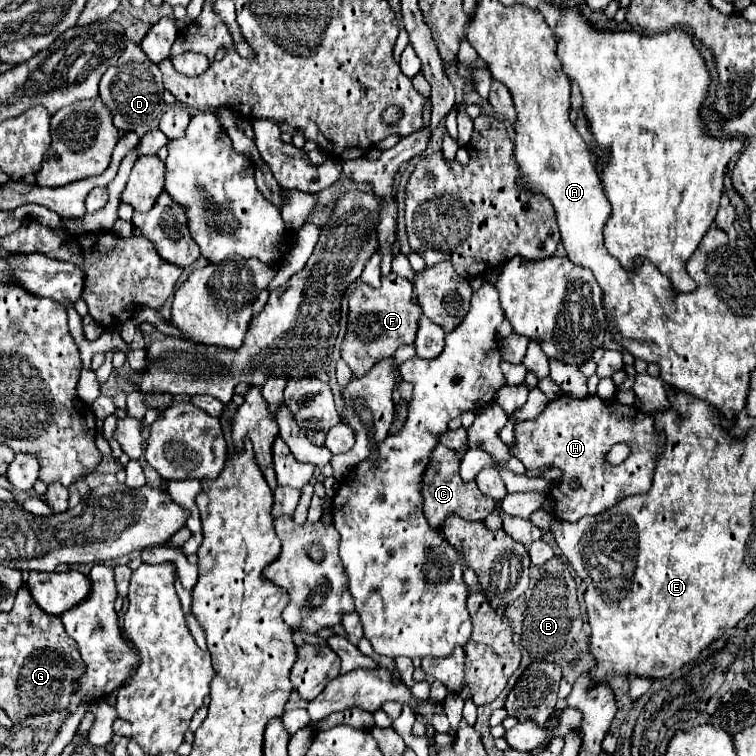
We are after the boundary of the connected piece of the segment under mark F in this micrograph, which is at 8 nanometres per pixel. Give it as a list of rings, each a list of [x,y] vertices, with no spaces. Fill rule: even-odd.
[[[389,273],[381,279],[379,289],[371,289],[367,283],[359,283],[349,295],[349,317],[347,333],[341,345],[341,357],[347,361],[355,377],[363,377],[377,361],[391,357],[397,347],[407,345],[415,339],[417,319],[421,309],[417,303],[411,303],[413,285],[397,273]]]

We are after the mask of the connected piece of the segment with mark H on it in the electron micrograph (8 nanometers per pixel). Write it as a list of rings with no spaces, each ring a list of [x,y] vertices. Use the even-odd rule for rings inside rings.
[[[561,395],[549,401],[537,419],[517,423],[515,437],[517,445],[511,449],[511,455],[515,455],[525,469],[557,467],[563,471],[563,483],[549,489],[549,499],[555,503],[553,517],[569,523],[585,515],[597,515],[623,497],[647,493],[651,489],[655,461],[663,451],[663,437],[655,433],[655,417],[599,397],[575,399]],[[615,443],[629,447],[629,457],[621,465],[607,463],[607,453]],[[575,477],[581,481],[581,487],[569,489]]]

